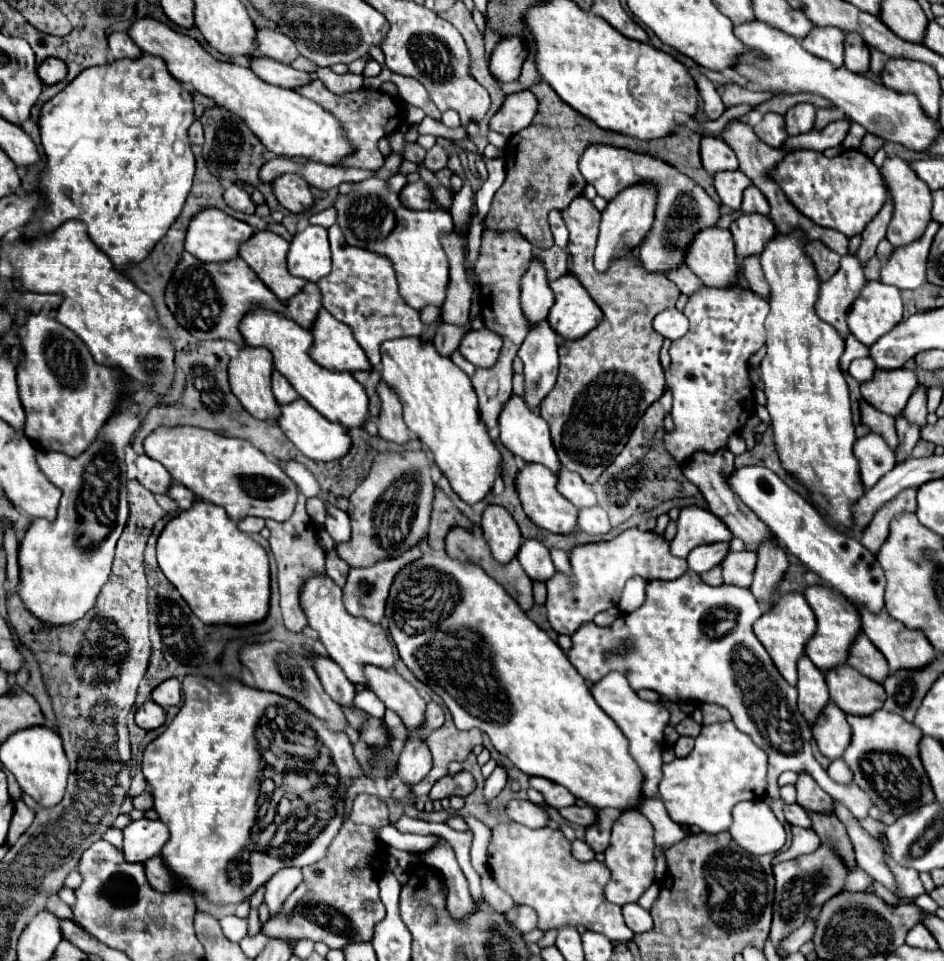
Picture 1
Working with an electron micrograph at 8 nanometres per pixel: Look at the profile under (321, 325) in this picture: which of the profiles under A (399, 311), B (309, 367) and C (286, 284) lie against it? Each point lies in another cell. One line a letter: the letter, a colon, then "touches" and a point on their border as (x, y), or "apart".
A: touches (352, 334)
B: touches (320, 364)
C: apart

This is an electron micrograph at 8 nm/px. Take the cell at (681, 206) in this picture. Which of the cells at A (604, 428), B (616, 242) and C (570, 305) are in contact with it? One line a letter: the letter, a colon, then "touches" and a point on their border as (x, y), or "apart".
A: touches (646, 268)
B: touches (655, 204)
C: apart

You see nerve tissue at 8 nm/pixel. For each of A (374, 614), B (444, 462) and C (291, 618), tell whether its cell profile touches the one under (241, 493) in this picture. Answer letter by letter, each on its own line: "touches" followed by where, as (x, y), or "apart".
A: apart
B: apart
C: touches (291, 514)

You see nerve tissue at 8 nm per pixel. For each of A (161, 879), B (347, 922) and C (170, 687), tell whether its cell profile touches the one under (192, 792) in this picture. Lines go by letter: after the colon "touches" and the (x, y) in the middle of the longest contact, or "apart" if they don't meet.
A: touches (168, 868)
B: touches (328, 847)
C: touches (181, 693)

